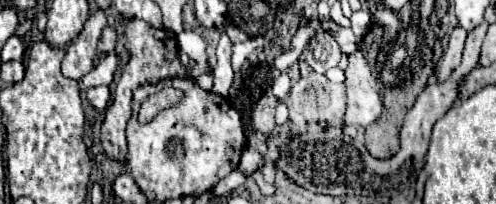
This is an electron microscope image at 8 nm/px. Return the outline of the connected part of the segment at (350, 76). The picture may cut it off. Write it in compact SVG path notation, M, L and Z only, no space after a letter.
M360 49L348 55L344 83L346 83L346 111L342 115L342 123L368 127L380 117L382 101L378 81L372 77L370 67Z

